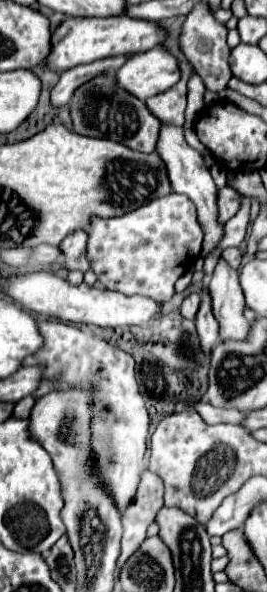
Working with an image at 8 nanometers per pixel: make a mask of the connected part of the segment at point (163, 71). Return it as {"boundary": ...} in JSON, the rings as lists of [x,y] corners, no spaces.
{"boundary":[[[163,48],[131,56],[117,72],[115,84],[139,100],[169,90],[179,80],[179,68],[173,54]]]}

